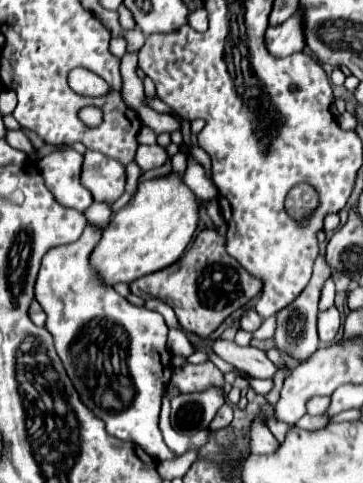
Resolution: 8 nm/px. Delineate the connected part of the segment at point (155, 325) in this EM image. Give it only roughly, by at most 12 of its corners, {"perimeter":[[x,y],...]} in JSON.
{"perimeter":[[101,229],[47,251],[45,327],[107,433],[155,461],[163,315],[93,277]]}

